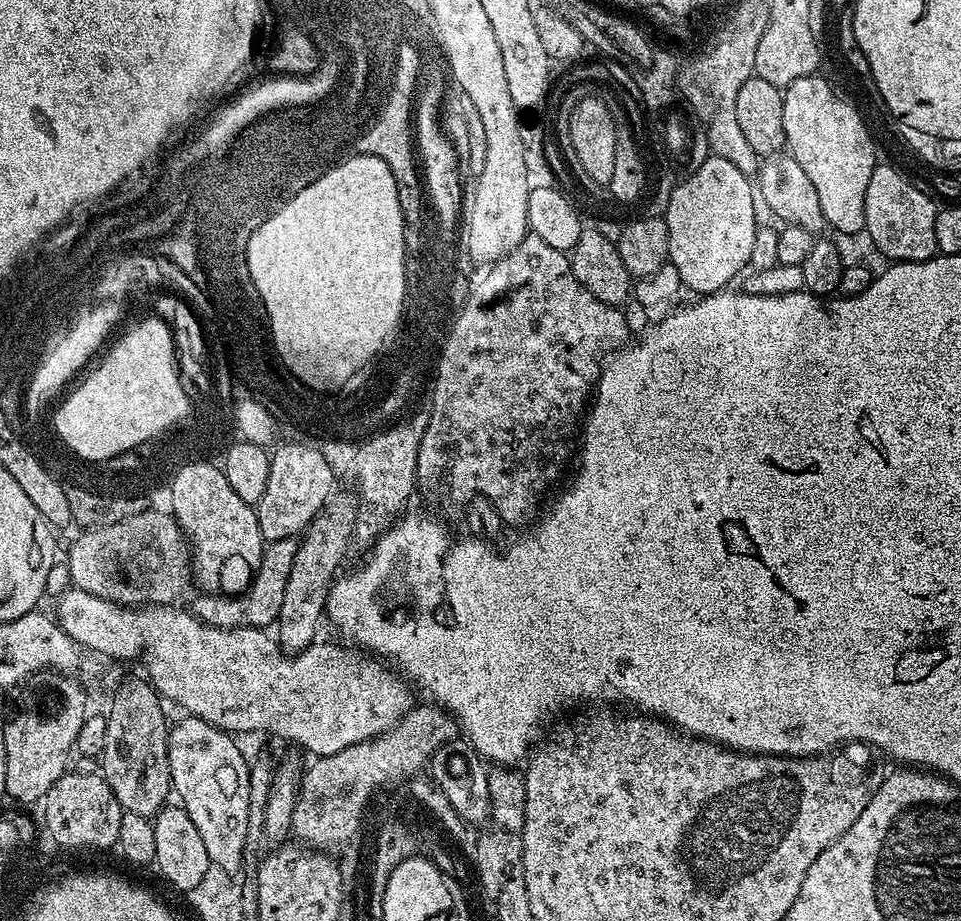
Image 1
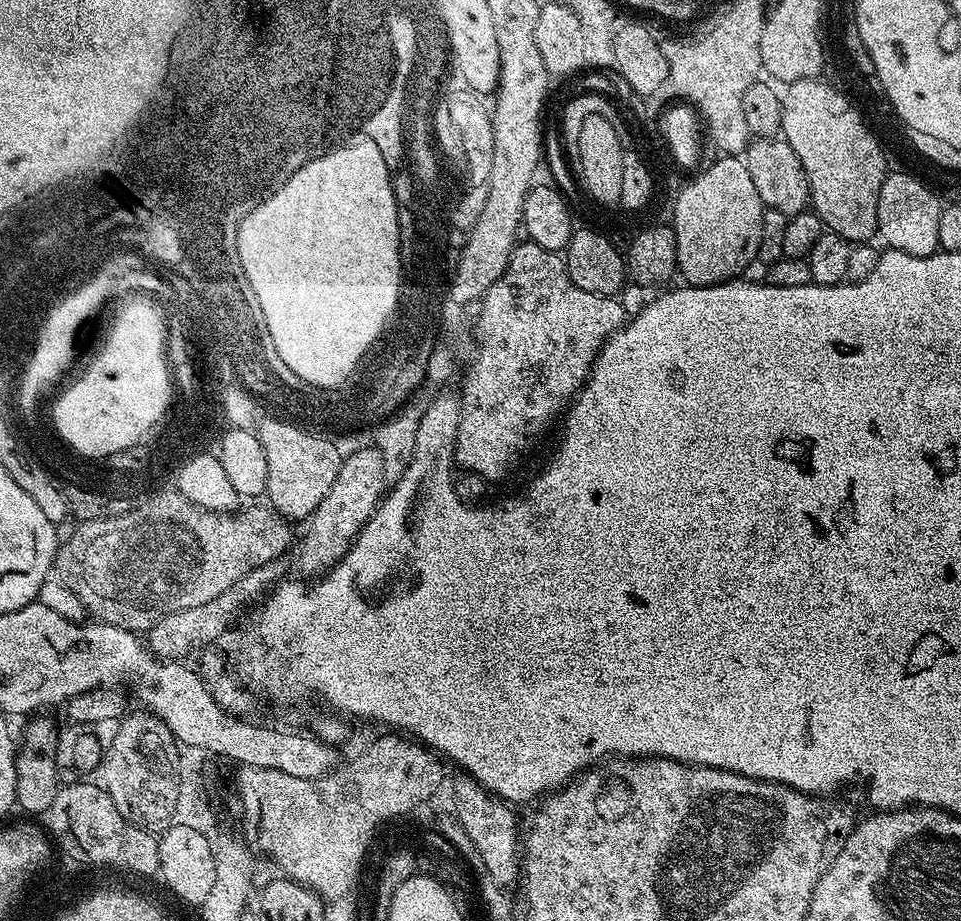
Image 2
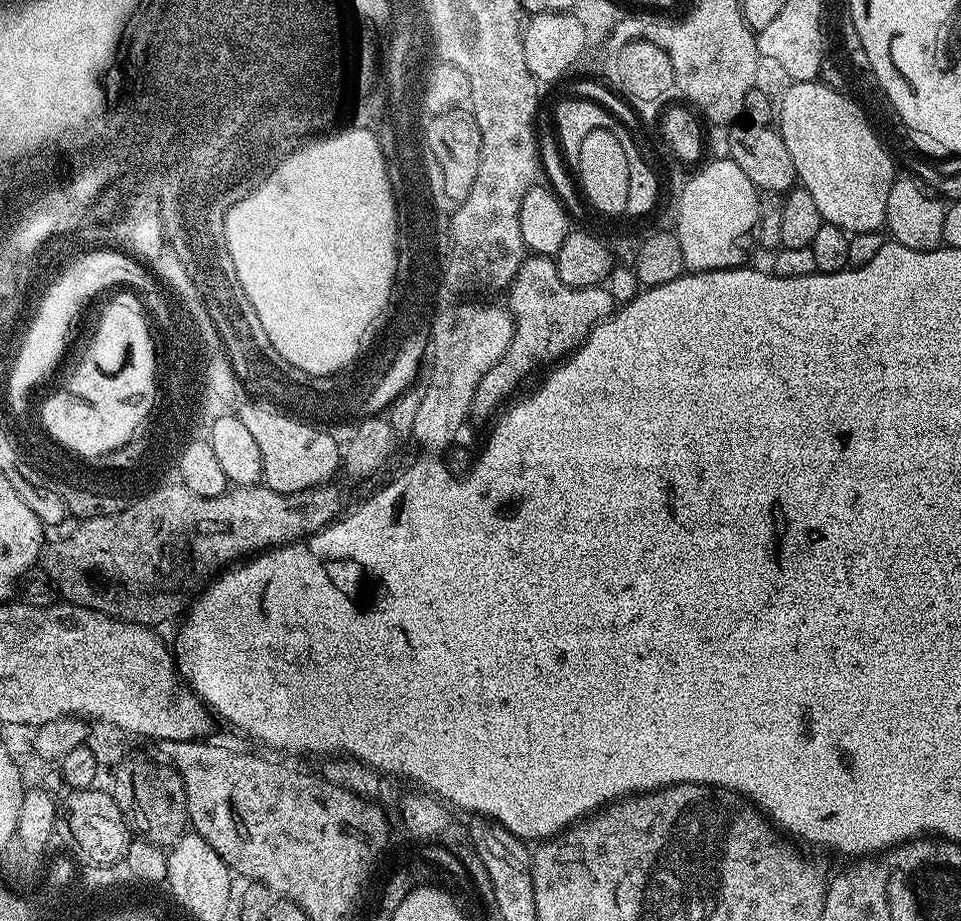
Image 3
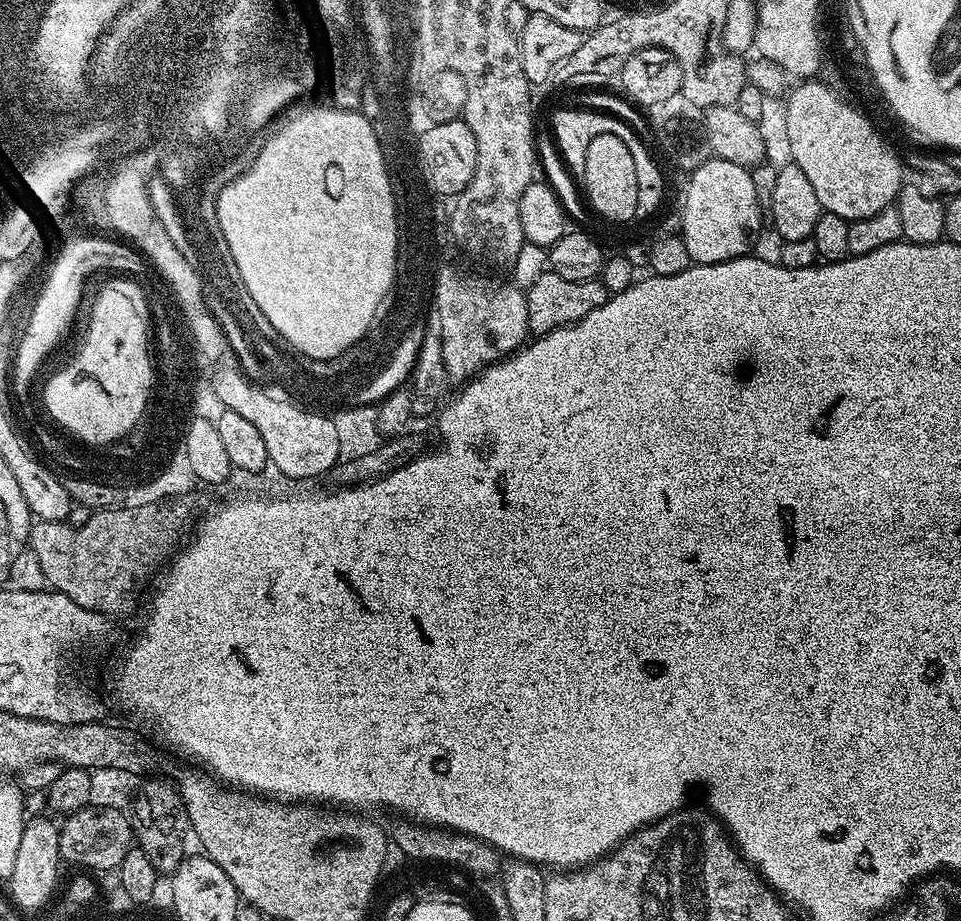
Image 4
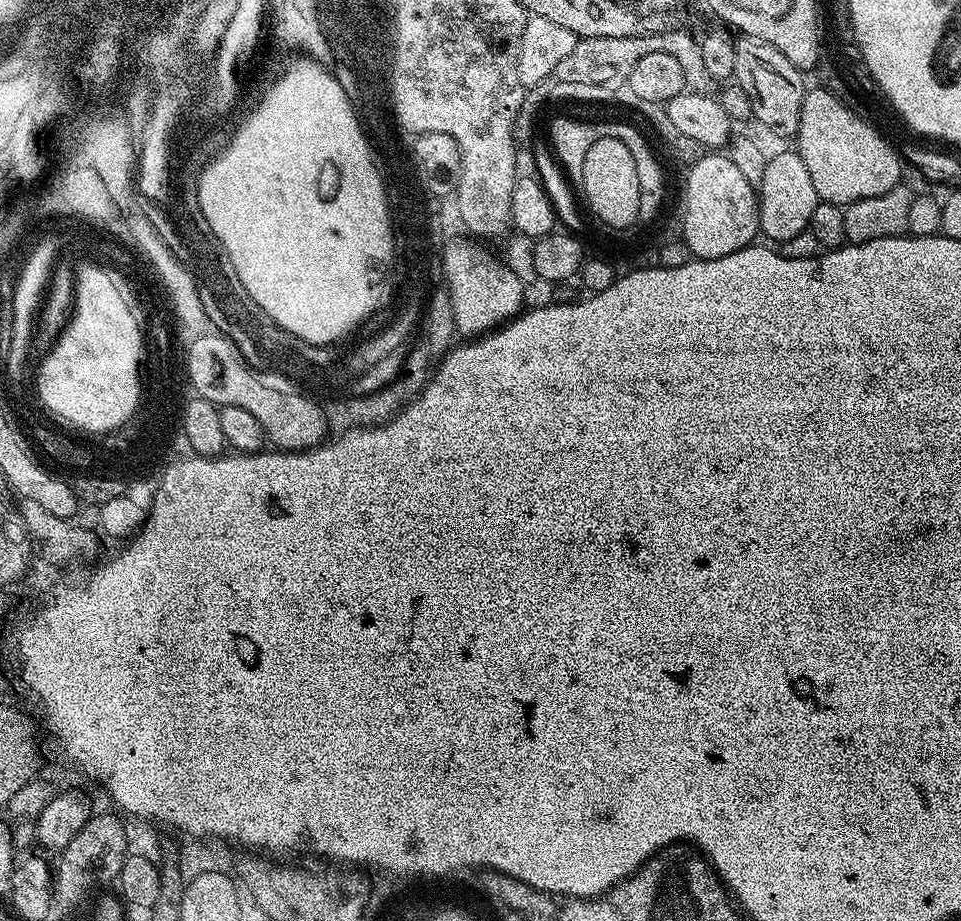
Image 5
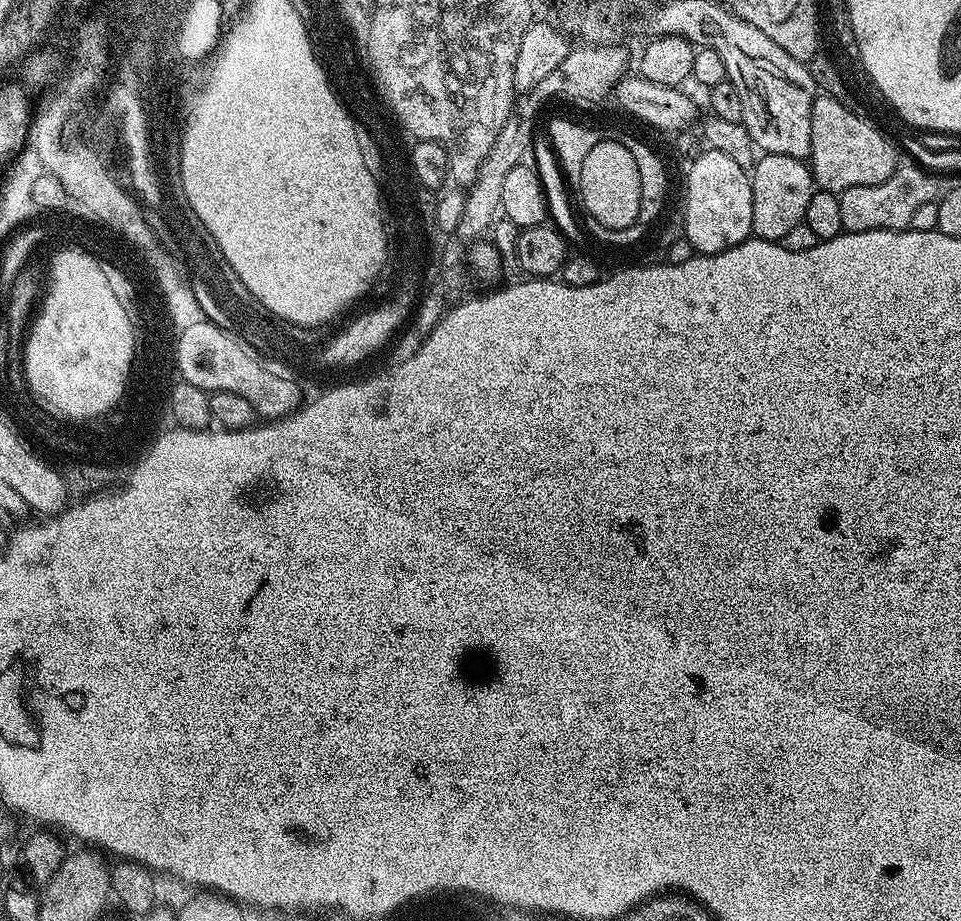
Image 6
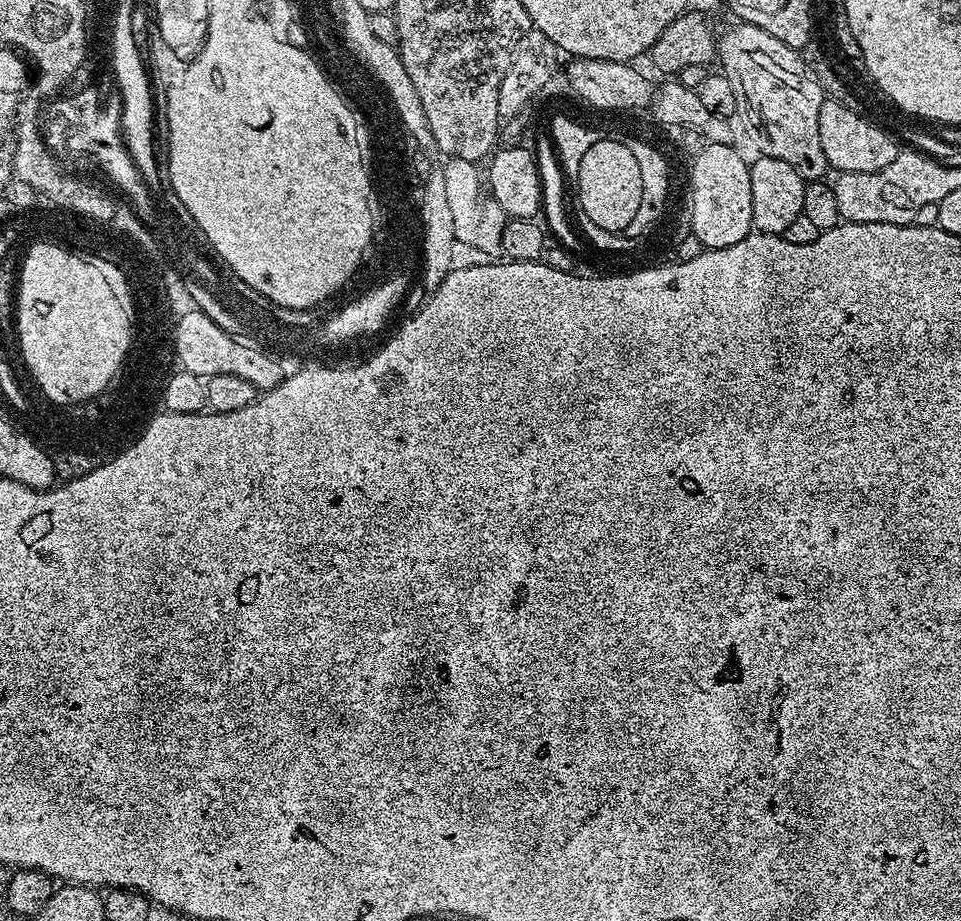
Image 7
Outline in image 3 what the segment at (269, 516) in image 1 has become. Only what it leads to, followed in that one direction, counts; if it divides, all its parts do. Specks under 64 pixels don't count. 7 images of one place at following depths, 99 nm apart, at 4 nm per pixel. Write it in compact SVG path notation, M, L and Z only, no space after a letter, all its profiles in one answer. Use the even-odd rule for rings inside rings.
M255 402L242 405L238 415L248 433L258 442L258 450L262 450L263 487L282 494L294 494L329 483L336 476L337 459L331 456L332 440L323 433L292 423L284 419L280 412L273 411L272 407L258 406Z

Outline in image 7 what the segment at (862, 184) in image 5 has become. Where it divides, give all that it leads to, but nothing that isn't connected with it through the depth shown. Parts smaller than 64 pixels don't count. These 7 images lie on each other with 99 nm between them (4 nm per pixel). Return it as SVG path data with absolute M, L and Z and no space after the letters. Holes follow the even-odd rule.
M825 99L822 110L818 110L818 138L822 138L822 154L826 154L829 169L841 172L873 172L890 166L898 151L896 140L887 127L873 124L871 120L854 114L837 100Z

